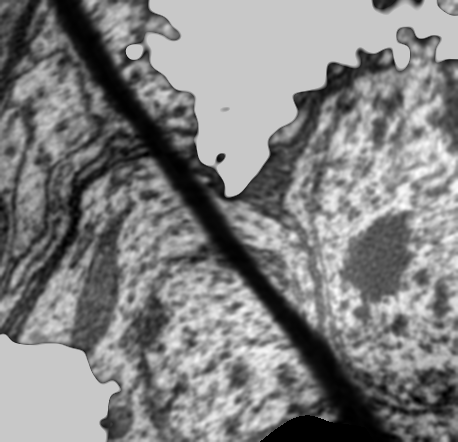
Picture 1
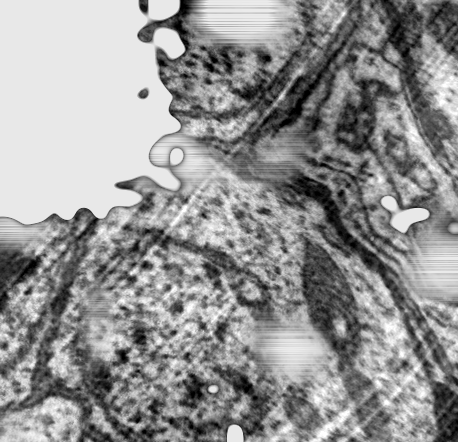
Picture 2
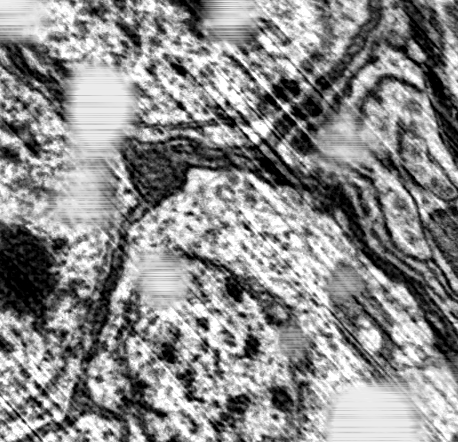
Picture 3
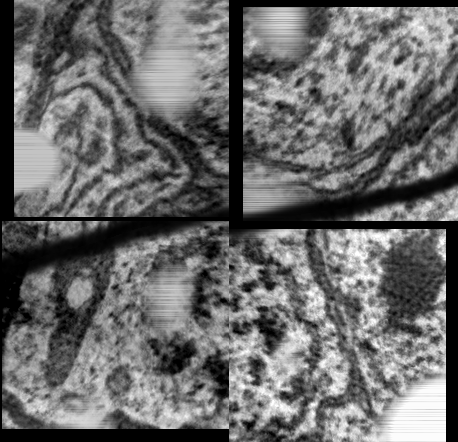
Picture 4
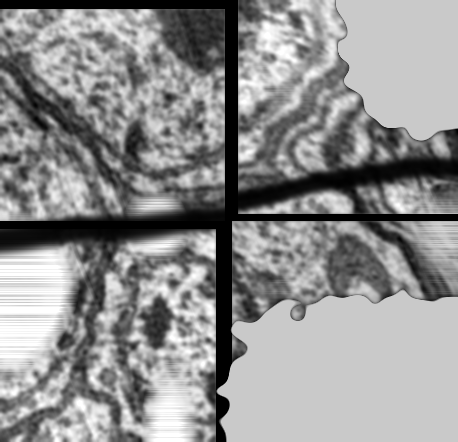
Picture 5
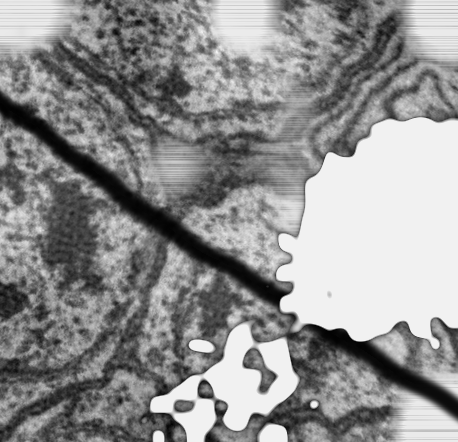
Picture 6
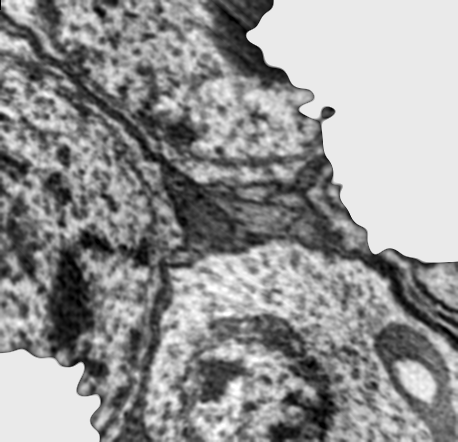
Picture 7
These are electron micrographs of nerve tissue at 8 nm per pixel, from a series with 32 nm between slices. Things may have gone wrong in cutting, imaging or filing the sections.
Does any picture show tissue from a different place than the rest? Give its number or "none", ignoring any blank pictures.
none

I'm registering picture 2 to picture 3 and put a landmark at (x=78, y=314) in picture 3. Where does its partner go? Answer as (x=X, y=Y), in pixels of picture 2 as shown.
(x=41, y=296)

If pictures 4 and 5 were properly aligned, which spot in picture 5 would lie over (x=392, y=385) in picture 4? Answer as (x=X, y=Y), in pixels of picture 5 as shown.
(x=37, y=378)

